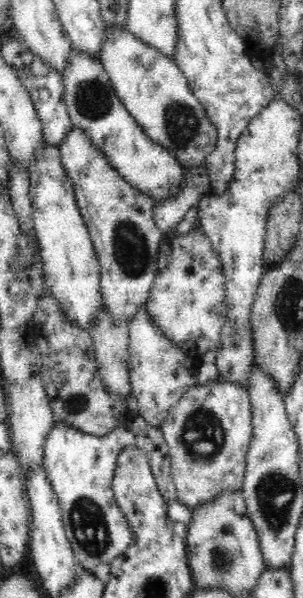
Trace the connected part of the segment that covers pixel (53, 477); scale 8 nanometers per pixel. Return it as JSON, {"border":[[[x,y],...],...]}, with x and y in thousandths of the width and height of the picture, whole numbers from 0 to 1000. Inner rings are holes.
{"border":[[[436,697],[413,701],[389,714],[350,729],[300,729],[284,722],[264,722],[234,716],[218,706],[178,706],[165,726],[152,729],[145,742],[142,776],[158,801],[172,809],[178,824],[191,828],[191,839],[211,871],[211,883],[221,901],[231,905],[254,941],[277,952],[310,960],[317,948],[333,943],[370,943],[376,933],[409,926],[413,920],[439,908],[439,890],[396,848],[383,843],[380,826],[370,816],[376,793],[386,783],[386,769],[396,754],[416,746],[442,746],[482,754],[495,779],[518,804],[518,813],[545,838],[571,838],[587,833],[584,816],[571,806],[568,768],[558,758],[561,749],[541,734],[528,716],[485,707],[455,707]]]}

